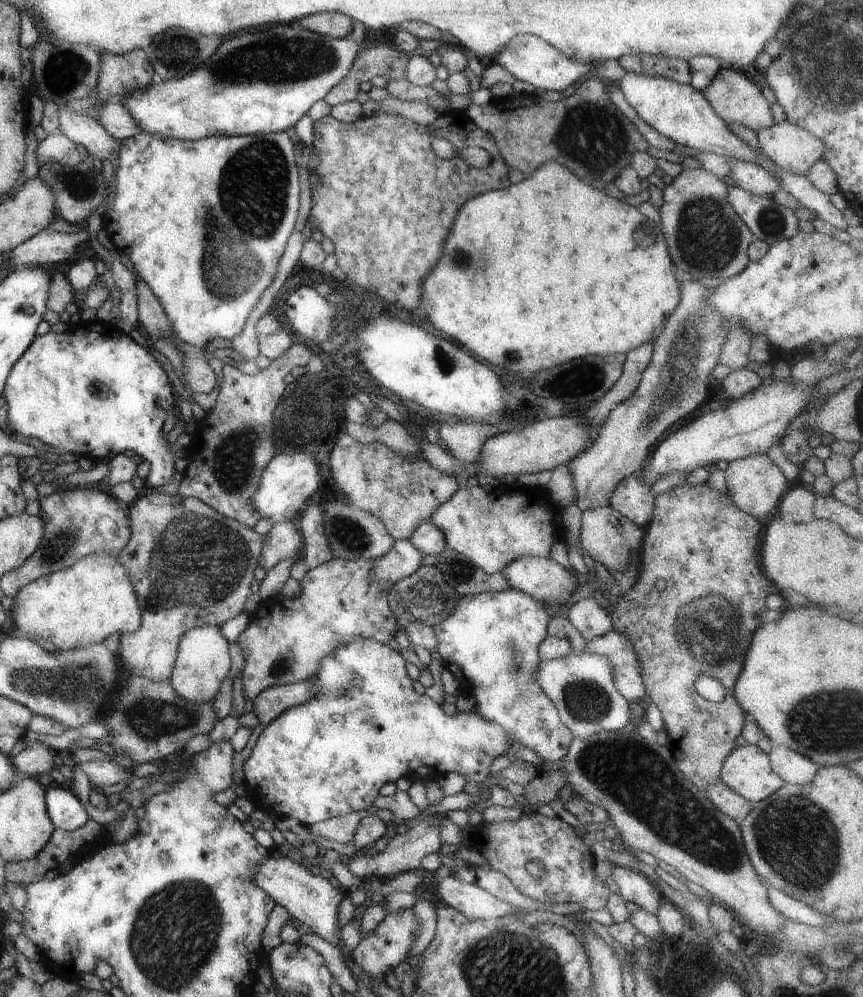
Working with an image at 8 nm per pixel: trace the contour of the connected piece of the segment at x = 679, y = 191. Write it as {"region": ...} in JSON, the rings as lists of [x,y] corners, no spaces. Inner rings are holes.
{"region":[[[701,168],[681,170],[662,191],[659,221],[669,257],[676,269],[693,280],[726,280],[749,264],[747,250],[754,242],[727,201],[728,186],[722,178]]]}

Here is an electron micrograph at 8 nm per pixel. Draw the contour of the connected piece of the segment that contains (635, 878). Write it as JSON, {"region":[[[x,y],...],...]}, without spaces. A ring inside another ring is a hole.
{"region":[[[615,866],[611,872],[611,882],[626,902],[634,903],[651,915],[657,915],[664,898],[654,883],[637,870]]]}

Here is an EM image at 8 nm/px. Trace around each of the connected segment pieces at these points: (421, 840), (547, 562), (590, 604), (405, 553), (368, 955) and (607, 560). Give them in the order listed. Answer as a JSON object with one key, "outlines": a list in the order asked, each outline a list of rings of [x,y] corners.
{"outlines":[[[[433,814],[426,818],[410,819],[405,822],[406,832],[399,833],[395,835],[387,846],[385,850],[375,854],[375,856],[370,856],[369,854],[363,854],[363,856],[351,857],[351,860],[345,864],[347,870],[351,875],[359,878],[363,881],[363,877],[368,877],[371,880],[375,878],[389,878],[394,877],[394,874],[399,875],[400,873],[406,871],[414,871],[420,866],[420,860],[428,853],[438,852],[440,848],[440,835],[438,834],[438,828],[441,821],[445,819],[445,814]]],[[[550,557],[517,558],[505,566],[501,572],[511,590],[517,590],[517,592],[527,594],[530,598],[541,602],[549,616],[556,615],[558,607],[563,605],[579,586],[576,582],[576,573],[570,568],[556,564]]],[[[590,595],[588,598],[575,602],[569,608],[567,619],[587,642],[604,636],[612,630],[612,623],[607,611],[607,609],[601,609]]],[[[397,540],[383,557],[374,562],[372,579],[390,581],[393,584],[413,574],[423,557],[424,555],[417,551],[408,540]]],[[[411,908],[400,913],[388,912],[376,930],[364,940],[360,940],[357,947],[350,952],[350,957],[362,971],[381,981],[387,969],[393,970],[397,964],[407,958],[407,952],[417,931],[418,923],[413,917]]],[[[609,506],[596,507],[583,511],[581,517],[581,532],[579,542],[593,561],[600,562],[607,570],[616,570],[625,573],[627,569],[627,557],[629,551],[638,551],[642,540],[642,530],[635,527],[631,522],[621,518],[617,512]]]]}

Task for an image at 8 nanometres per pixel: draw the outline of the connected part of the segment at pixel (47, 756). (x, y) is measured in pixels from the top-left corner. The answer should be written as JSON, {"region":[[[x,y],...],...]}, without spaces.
{"region":[[[29,743],[17,756],[12,756],[12,768],[19,779],[35,778],[39,774],[47,774],[53,769],[54,752],[39,743]]]}

